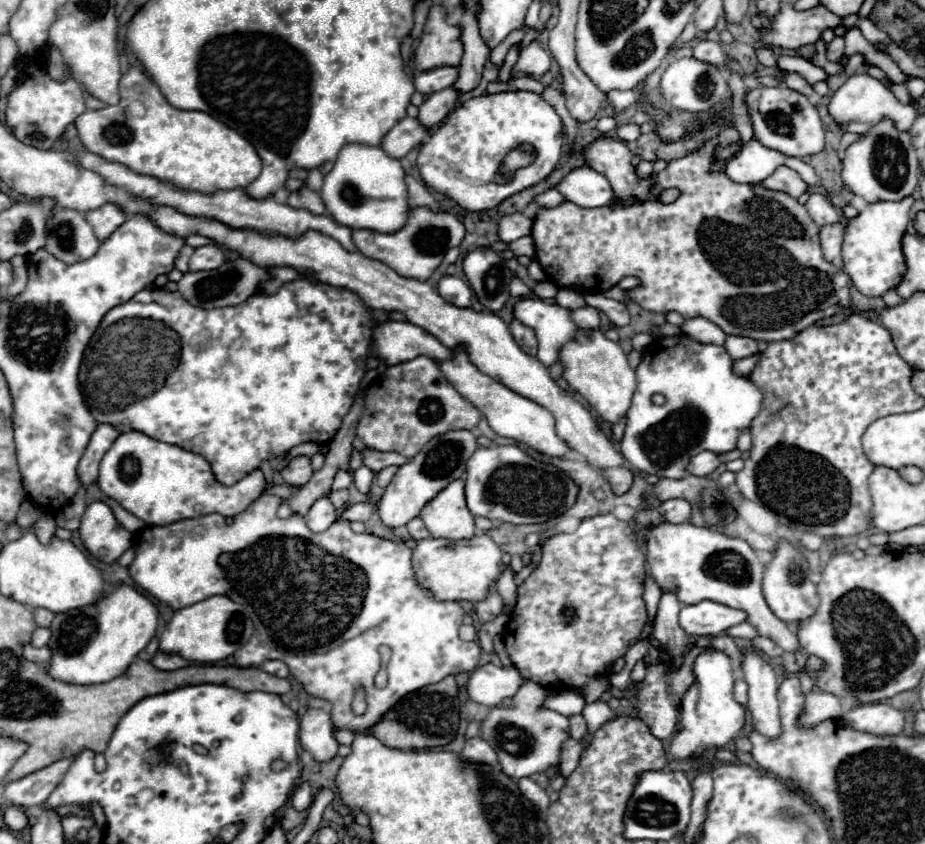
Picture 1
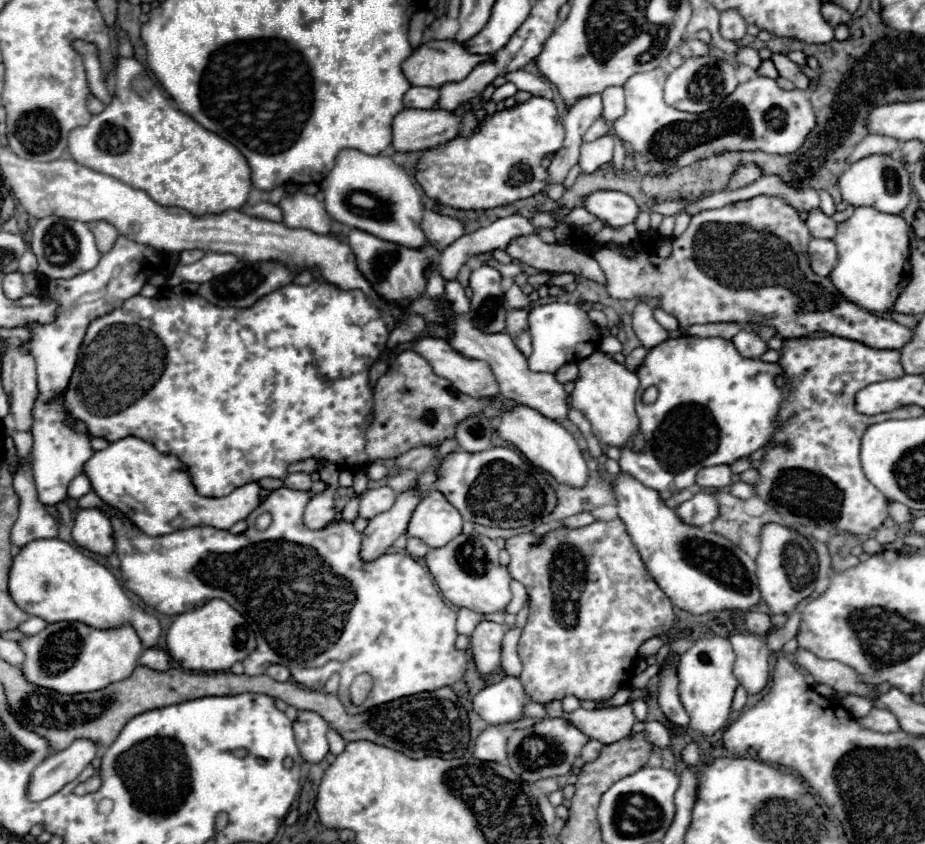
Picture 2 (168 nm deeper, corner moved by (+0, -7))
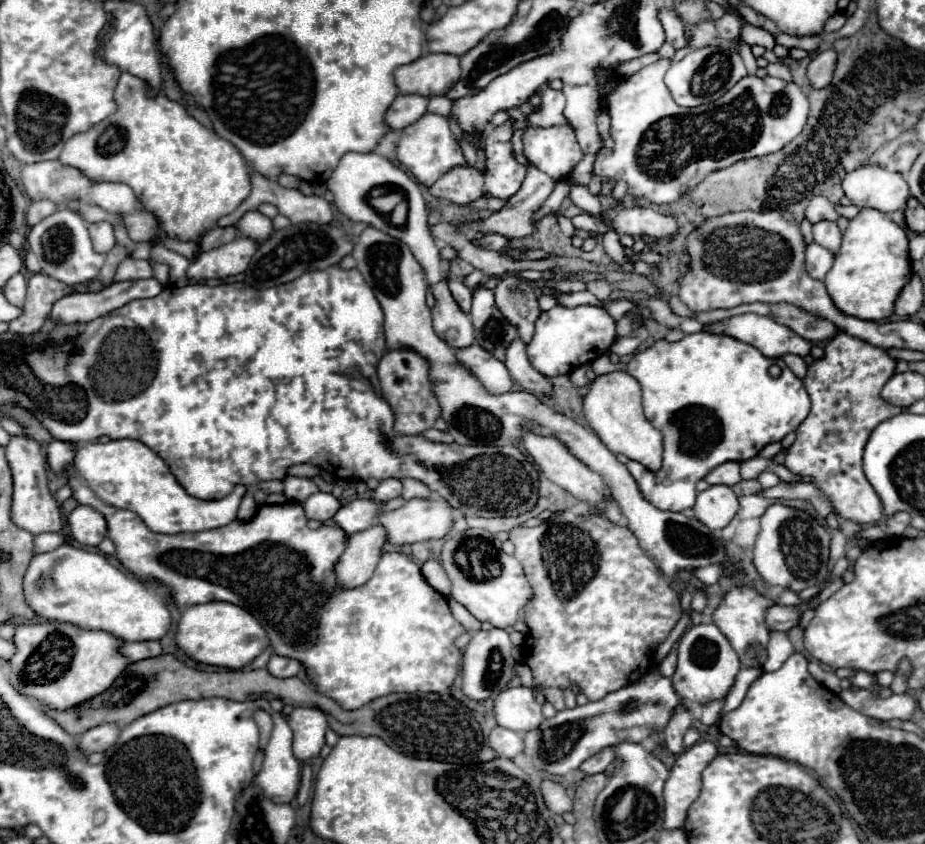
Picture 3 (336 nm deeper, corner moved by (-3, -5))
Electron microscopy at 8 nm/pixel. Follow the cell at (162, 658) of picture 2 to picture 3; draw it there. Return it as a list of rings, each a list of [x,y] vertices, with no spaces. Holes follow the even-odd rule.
[[[123,642],[119,652],[129,658],[131,662],[139,662],[143,658],[153,658],[153,656],[159,656],[163,650],[161,650],[161,644],[159,642]]]

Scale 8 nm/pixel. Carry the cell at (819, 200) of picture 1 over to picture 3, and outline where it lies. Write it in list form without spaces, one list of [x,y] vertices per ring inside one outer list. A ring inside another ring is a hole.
[[[827,220],[813,224],[813,242],[817,242],[819,246],[827,248],[833,254],[837,254],[839,246],[841,246],[841,232],[839,232],[837,224],[827,222]]]

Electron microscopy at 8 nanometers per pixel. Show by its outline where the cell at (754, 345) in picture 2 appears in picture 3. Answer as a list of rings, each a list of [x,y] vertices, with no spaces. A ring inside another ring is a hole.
[[[751,312],[749,314],[741,314],[741,316],[733,316],[733,318],[725,318],[725,320],[719,320],[719,322],[713,322],[713,324],[705,324],[703,332],[727,334],[727,336],[731,336],[735,340],[741,340],[745,344],[755,346],[767,358],[781,358],[785,354],[797,354],[797,356],[805,358],[811,352],[811,346],[813,346],[809,340],[801,338],[791,328],[787,328],[783,324],[777,324],[769,316],[759,316],[759,314],[751,314]]]

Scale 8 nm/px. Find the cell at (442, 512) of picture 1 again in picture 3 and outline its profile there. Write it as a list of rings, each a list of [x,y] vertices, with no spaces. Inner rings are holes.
[[[413,498],[399,510],[381,512],[377,522],[385,528],[389,544],[403,546],[443,538],[453,526],[453,514],[443,500]]]

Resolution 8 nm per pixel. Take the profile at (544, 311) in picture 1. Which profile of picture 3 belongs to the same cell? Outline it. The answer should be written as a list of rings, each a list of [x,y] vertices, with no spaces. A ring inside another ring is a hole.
[[[553,306],[547,312],[541,312],[535,324],[535,336],[529,342],[527,354],[531,366],[545,374],[545,376],[559,376],[559,374],[569,374],[581,364],[593,362],[595,358],[603,356],[613,340],[617,338],[615,334],[615,320],[607,314],[605,308],[599,306],[575,306],[575,308],[565,308],[565,306]]]

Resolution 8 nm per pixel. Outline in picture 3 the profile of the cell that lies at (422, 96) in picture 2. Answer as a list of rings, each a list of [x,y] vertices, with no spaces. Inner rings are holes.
[[[399,94],[395,102],[385,112],[385,122],[391,130],[403,130],[409,124],[417,122],[427,112],[427,98],[423,96],[411,96],[411,94]]]

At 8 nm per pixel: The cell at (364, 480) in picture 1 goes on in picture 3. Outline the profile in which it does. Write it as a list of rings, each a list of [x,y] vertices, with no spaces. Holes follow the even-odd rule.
[[[357,498],[345,506],[341,506],[337,510],[337,514],[333,516],[335,526],[339,526],[343,532],[347,532],[347,536],[367,530],[375,524],[377,518],[377,510],[383,508],[383,502],[371,500],[371,498]]]

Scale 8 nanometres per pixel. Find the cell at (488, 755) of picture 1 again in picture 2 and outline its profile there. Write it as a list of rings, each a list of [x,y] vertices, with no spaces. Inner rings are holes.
[[[488,726],[476,740],[474,758],[482,762],[506,762],[506,732],[496,726]]]

